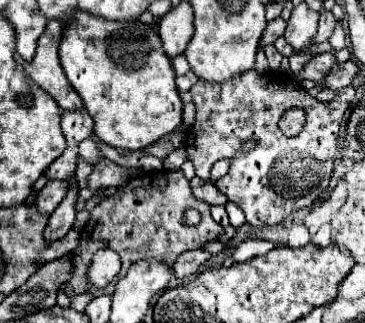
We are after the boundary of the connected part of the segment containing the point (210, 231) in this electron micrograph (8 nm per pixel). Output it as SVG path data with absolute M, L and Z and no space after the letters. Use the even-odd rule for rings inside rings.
M161 170L161 172L151 172L151 174L141 174L137 176L135 180L131 180L129 184L121 186L113 196L107 196L103 198L93 210L91 210L91 220L87 222L87 226L81 230L81 242L79 242L79 248L71 254L73 258L73 264L75 264L75 270L71 274L71 280L67 284L61 286L61 290L65 290L69 294L69 298L73 298L75 294L81 294L81 292L91 292L93 296L95 290L101 290L101 288L95 288L91 286L91 282L87 282L87 270L91 266L91 258L97 250L101 248L111 248L115 250L119 256L121 256L121 262L123 262L123 268L119 272L119 278L123 278L129 270L129 266L137 260L145 260L145 258L157 258L161 262L165 262L167 266L171 266L179 254L187 252L187 250L195 250L195 248L203 248L207 242L213 242L217 240L219 236L223 234L223 228L211 218L209 214L209 204L205 202L199 202L195 200L193 192L191 192L191 186L189 186L189 180L183 176L181 170ZM187 208L195 208L201 212L201 222L197 226L189 226L185 224L183 220L183 214Z

